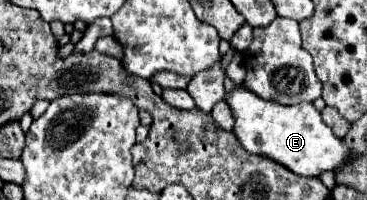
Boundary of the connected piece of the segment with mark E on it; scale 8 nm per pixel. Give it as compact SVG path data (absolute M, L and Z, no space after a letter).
M235 87L225 93L225 101L233 111L235 127L233 133L251 155L269 157L297 175L319 175L323 171L335 171L343 167L349 157L349 149L339 137L323 123L321 113L311 103L299 105L279 105L275 101L265 101L259 95L247 91L245 87Z

